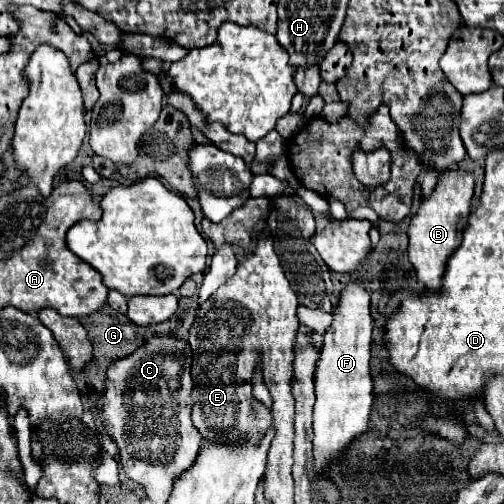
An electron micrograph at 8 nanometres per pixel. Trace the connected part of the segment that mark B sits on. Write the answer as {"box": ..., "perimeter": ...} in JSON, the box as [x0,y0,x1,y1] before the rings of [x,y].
{"box":[409,171,473,293],"perimeter":[[[449,171],[437,183],[433,195],[425,199],[409,227],[409,261],[417,271],[417,279],[429,293],[439,293],[441,279],[447,267],[447,257],[455,253],[463,239],[463,227],[471,215],[473,177],[463,171]]]}

